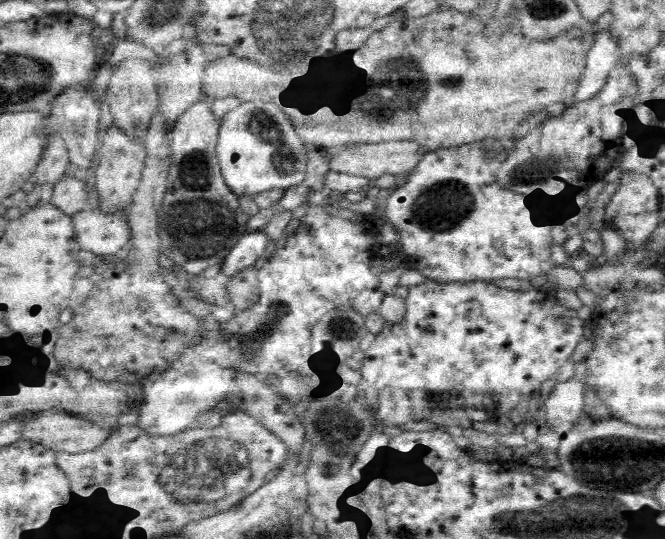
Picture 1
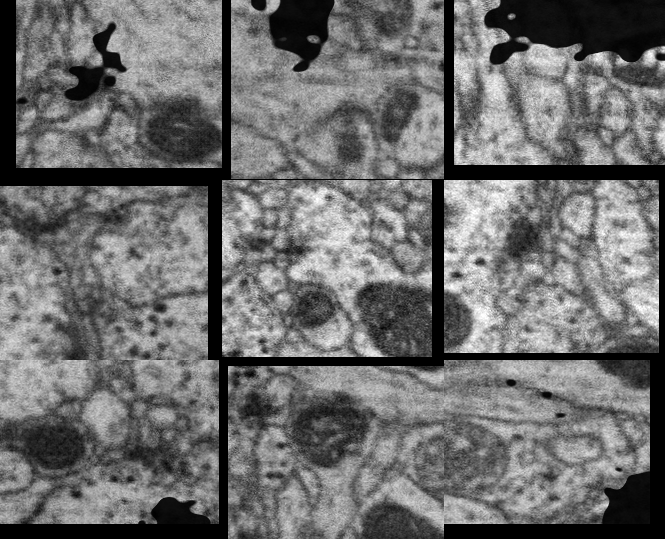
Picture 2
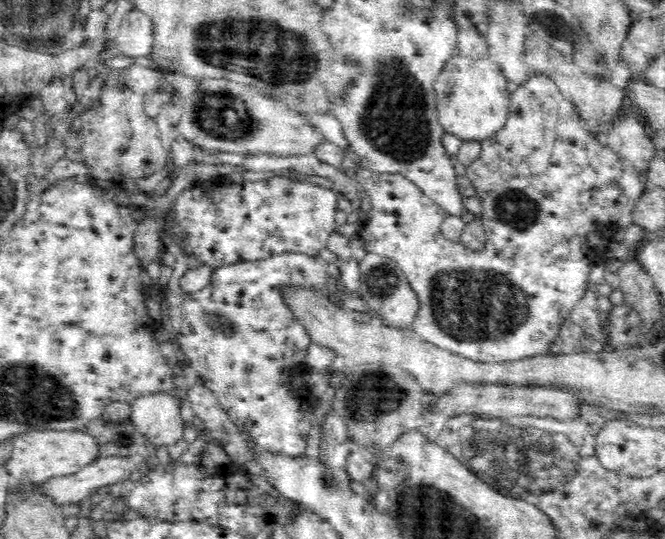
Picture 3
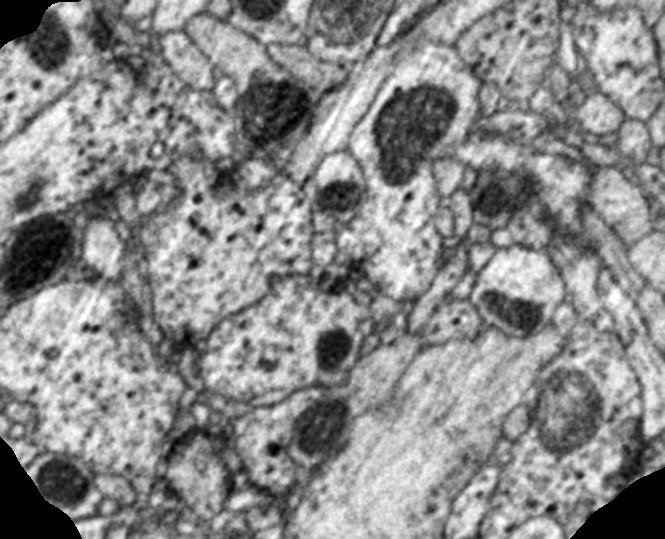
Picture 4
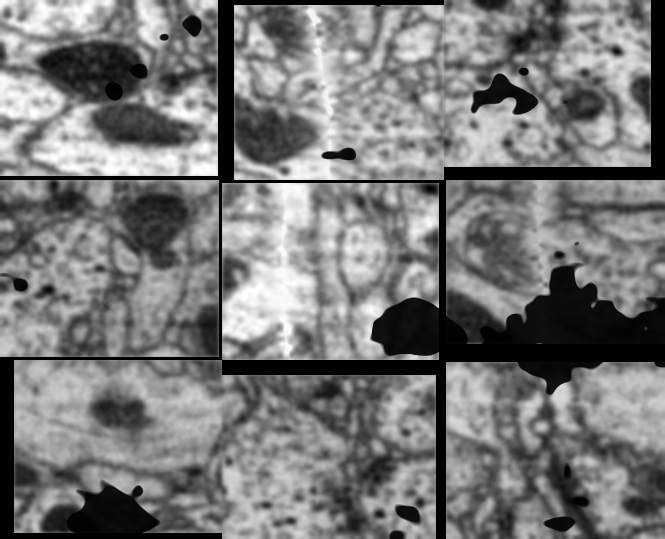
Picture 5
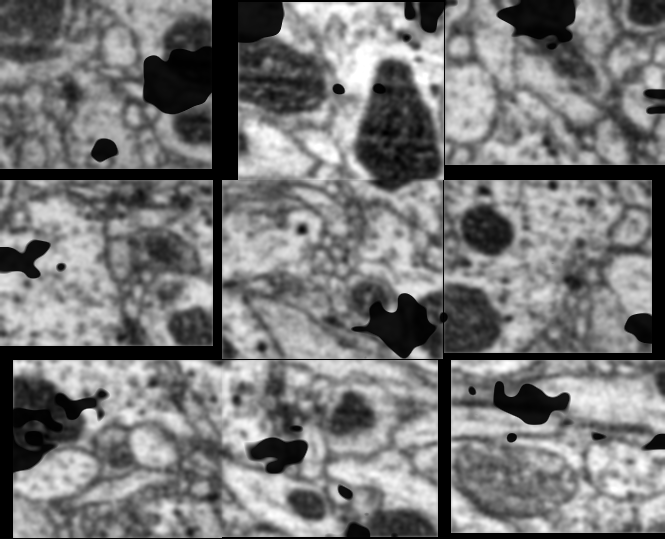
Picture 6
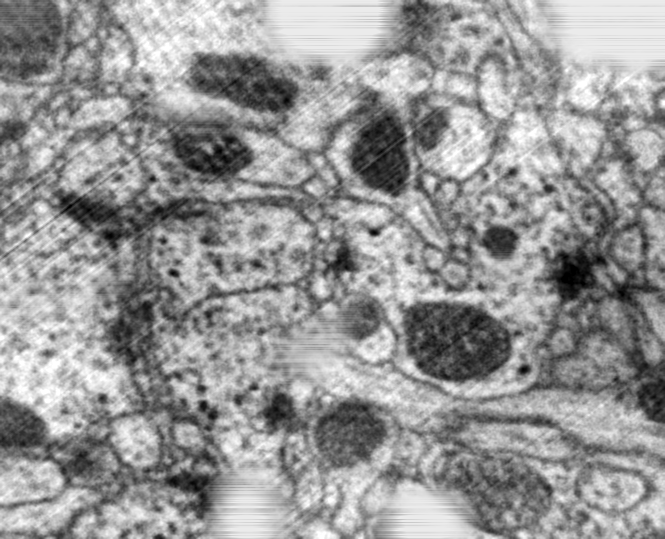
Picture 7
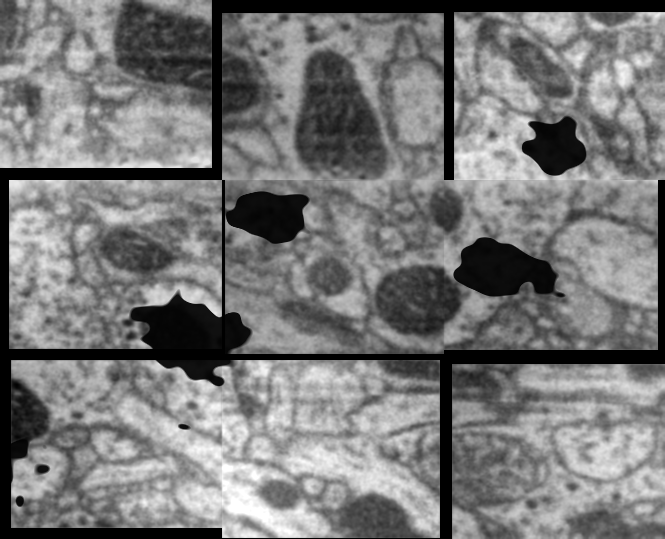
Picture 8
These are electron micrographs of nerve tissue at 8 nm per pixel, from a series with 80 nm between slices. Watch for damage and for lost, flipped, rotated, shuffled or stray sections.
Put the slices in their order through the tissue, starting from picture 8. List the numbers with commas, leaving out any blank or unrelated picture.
8, 6, 3, 7, 2, 4, 5, 1

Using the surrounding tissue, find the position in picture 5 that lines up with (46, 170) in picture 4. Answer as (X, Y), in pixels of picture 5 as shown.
(158, 129)

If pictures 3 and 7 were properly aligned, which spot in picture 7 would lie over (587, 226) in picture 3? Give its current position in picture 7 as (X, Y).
(568, 260)

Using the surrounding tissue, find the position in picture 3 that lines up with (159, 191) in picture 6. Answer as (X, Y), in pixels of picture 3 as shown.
(183, 182)

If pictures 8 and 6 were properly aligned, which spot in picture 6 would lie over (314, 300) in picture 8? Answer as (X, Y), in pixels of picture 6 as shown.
(354, 316)

